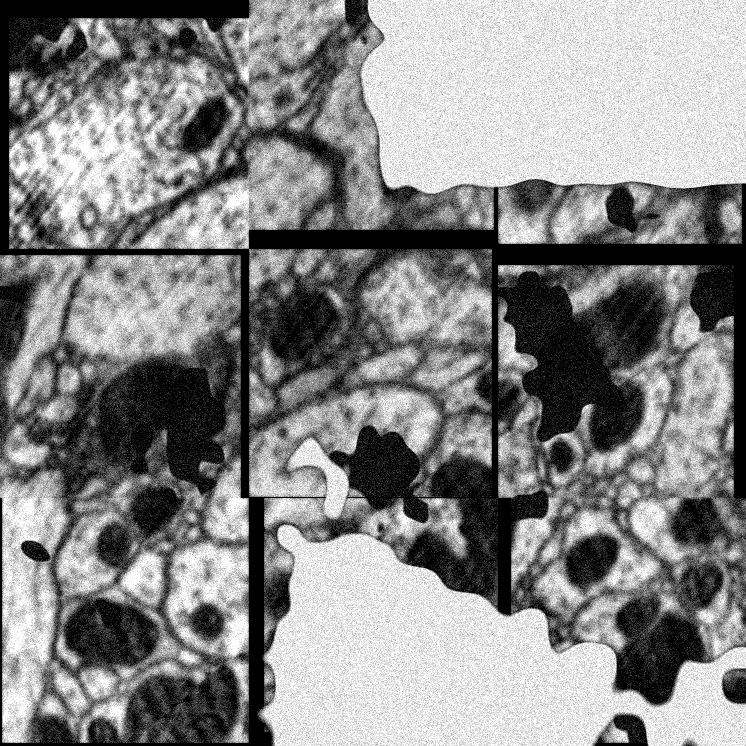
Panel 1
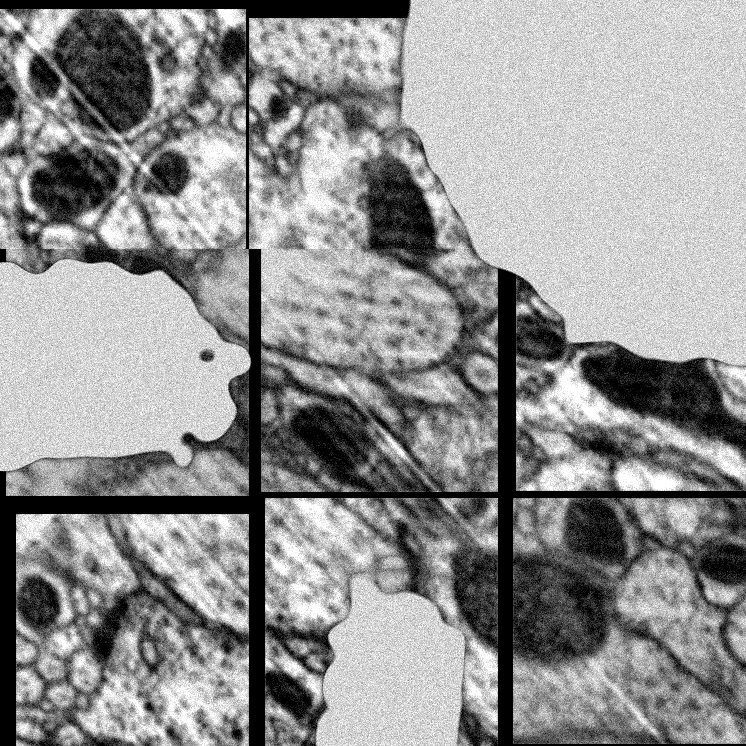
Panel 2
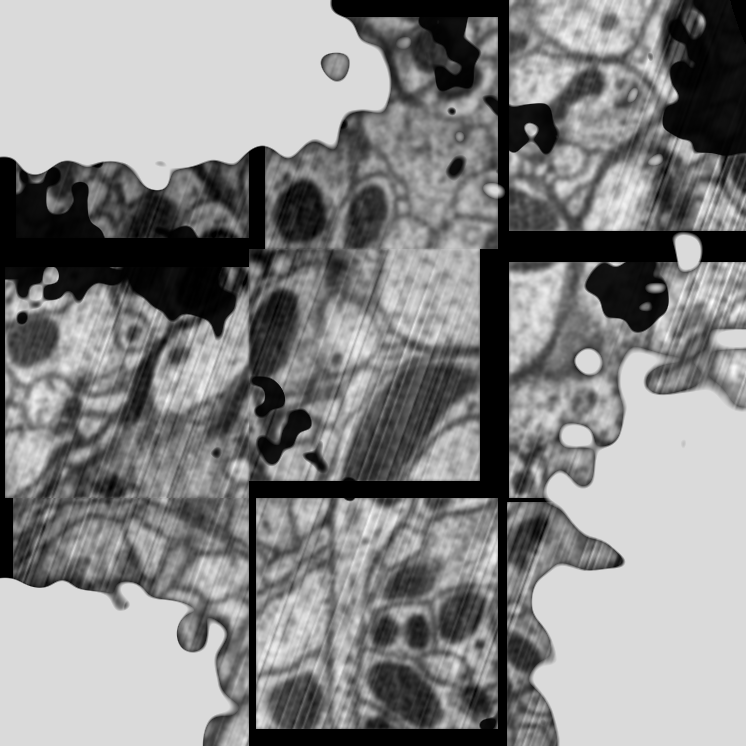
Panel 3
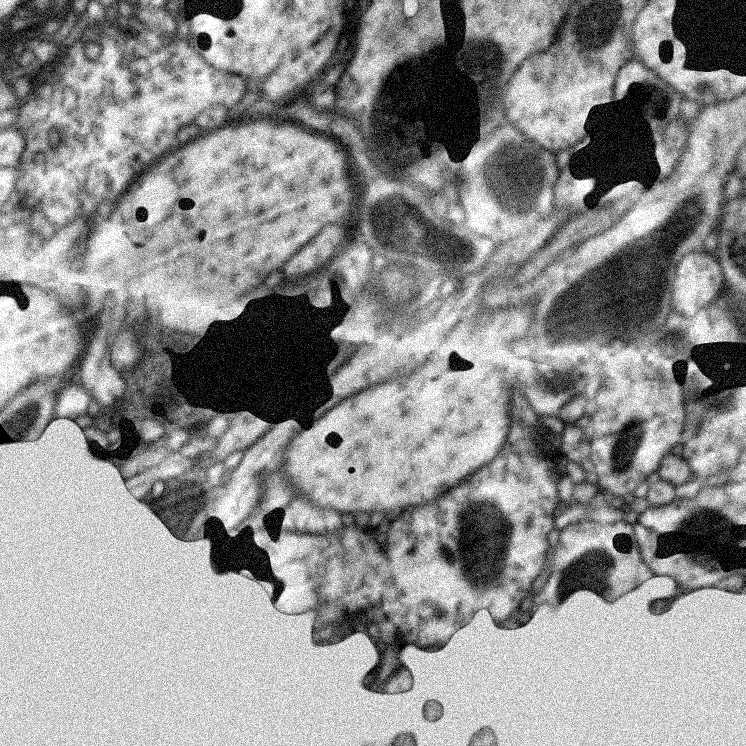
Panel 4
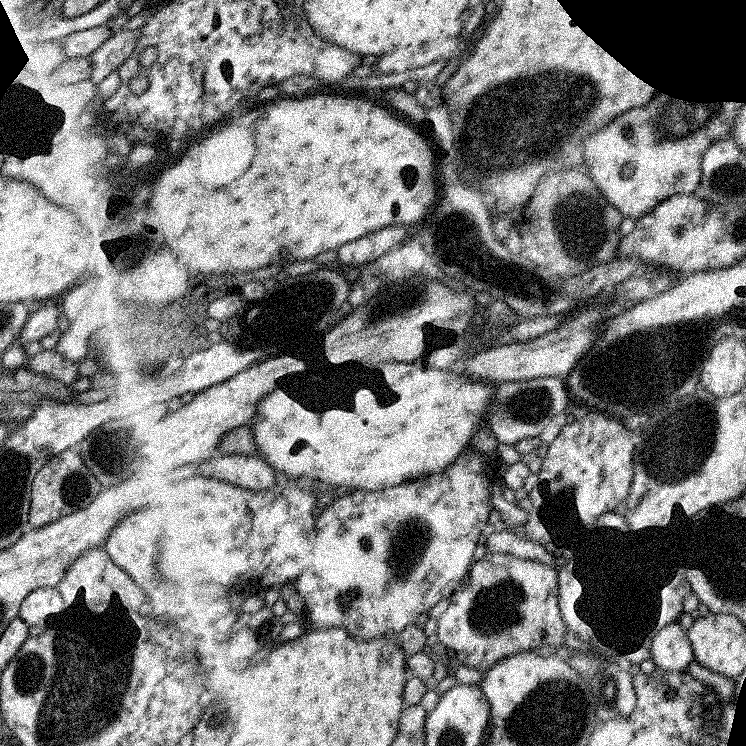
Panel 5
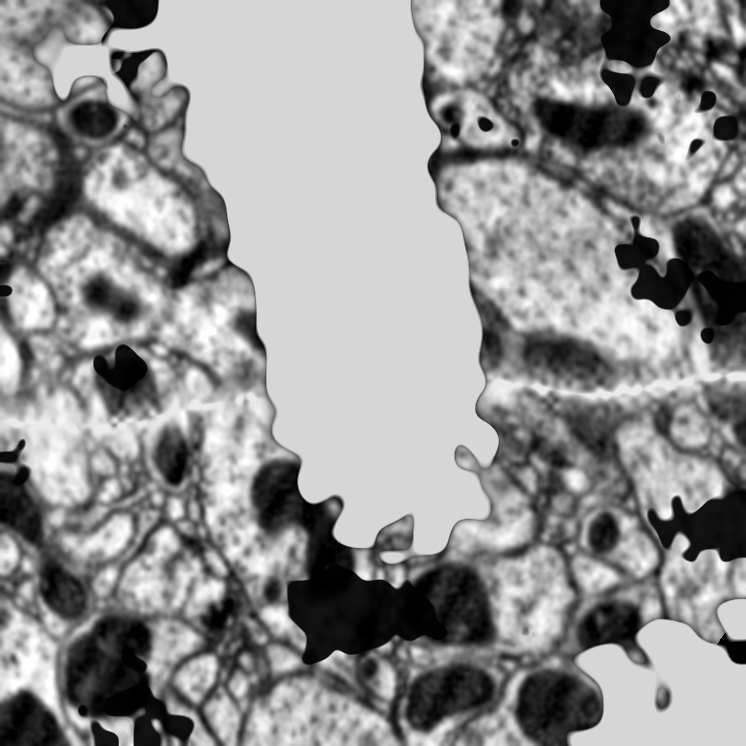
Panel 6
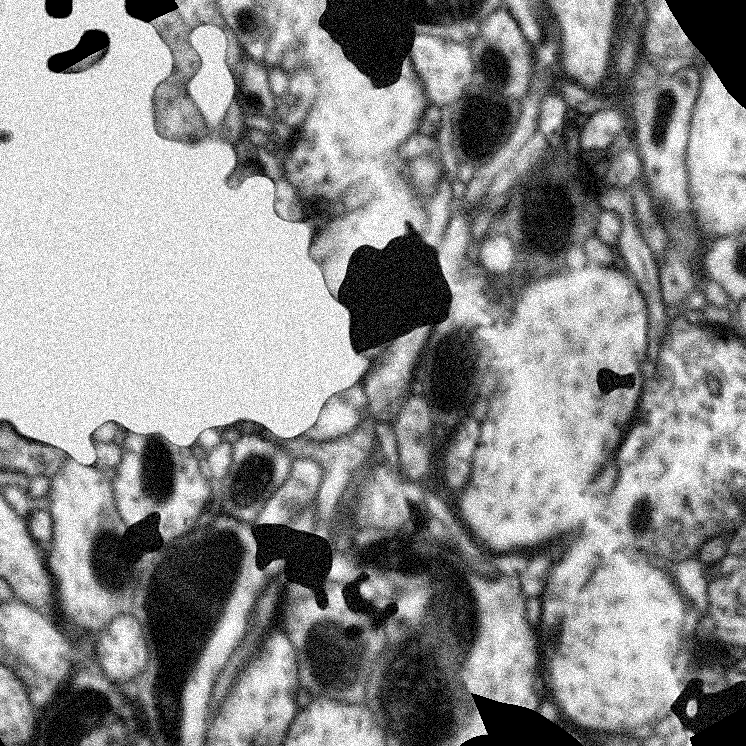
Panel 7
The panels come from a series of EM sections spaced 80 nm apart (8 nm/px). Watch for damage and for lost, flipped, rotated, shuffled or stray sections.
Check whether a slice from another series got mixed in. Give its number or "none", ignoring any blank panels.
3

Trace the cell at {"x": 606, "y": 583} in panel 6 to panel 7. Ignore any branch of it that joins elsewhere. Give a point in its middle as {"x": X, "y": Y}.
{"x": 444, "y": 68}

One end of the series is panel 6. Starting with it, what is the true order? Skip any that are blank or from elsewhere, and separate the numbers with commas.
6, 1, 2, 7, 4, 5

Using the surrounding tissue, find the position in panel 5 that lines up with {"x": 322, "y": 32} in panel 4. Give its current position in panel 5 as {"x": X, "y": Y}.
{"x": 436, "y": 33}

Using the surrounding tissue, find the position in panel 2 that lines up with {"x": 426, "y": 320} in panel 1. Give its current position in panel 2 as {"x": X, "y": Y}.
{"x": 462, "y": 419}

